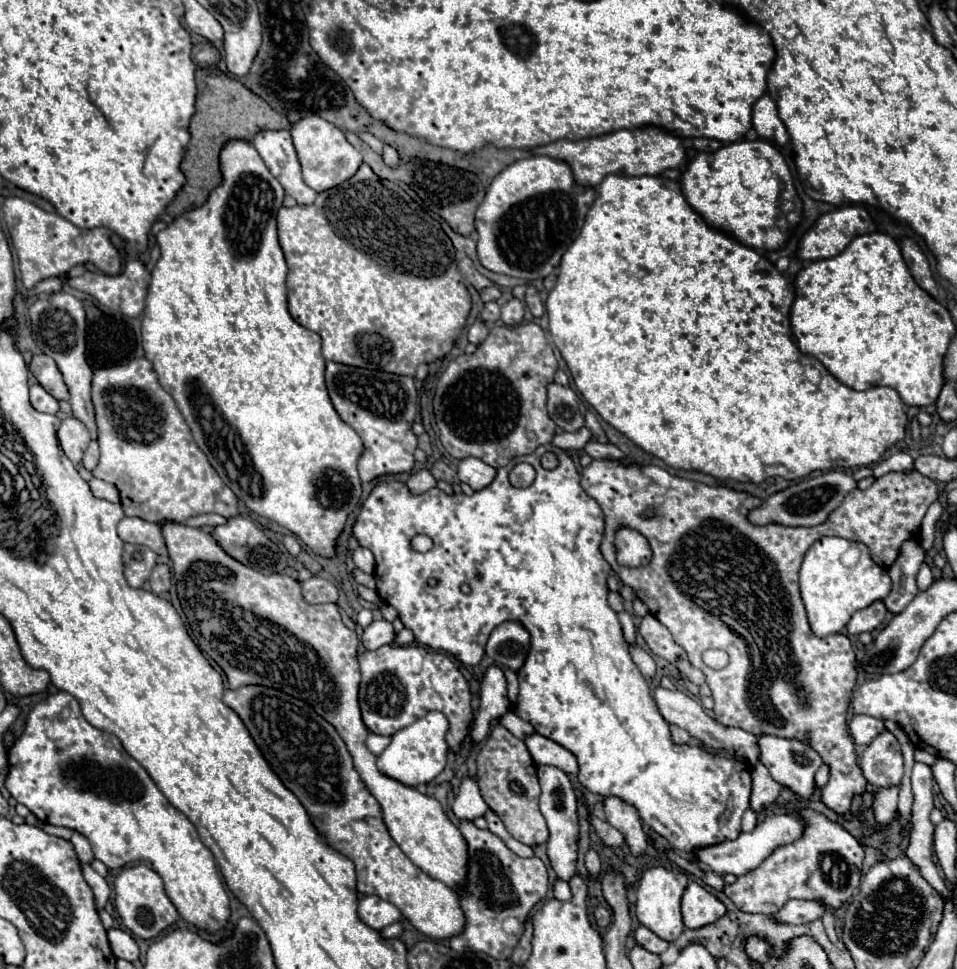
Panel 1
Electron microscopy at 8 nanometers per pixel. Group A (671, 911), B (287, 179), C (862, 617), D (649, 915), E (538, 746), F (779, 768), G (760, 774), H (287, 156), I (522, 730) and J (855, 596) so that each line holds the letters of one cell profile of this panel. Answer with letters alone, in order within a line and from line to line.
A D
B H
C
E
F
G
I
J

